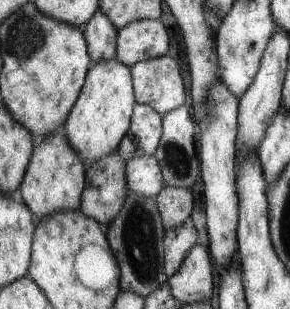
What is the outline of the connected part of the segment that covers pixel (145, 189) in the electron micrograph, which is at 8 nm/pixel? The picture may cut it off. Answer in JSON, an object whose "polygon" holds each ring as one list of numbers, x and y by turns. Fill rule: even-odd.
{"polygon":[[134,156,125,162,125,180,128,191,154,198,163,186,161,167,152,156]]}

